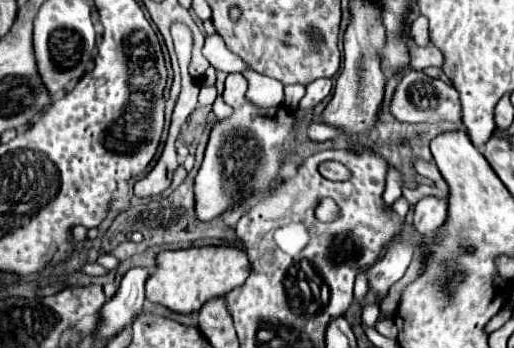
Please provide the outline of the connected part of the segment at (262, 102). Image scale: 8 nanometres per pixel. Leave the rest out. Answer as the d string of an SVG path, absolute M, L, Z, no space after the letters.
M241 70L241 74L245 76L245 80L249 80L249 88L247 88L247 100L261 106L261 108L271 108L271 106L281 106L283 104L283 84L257 74L253 70Z

